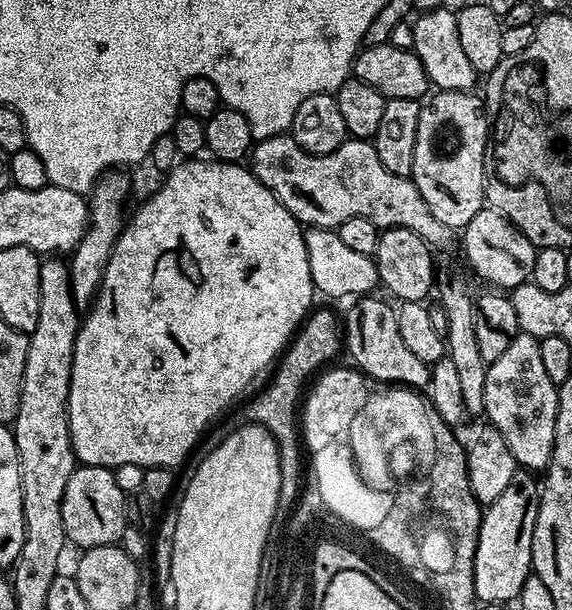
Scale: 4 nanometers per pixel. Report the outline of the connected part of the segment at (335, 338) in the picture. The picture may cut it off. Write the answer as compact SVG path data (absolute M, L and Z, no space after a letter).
M315 309L313 313L307 317L306 321L302 323L300 329L295 333L292 341L287 345L284 353L281 355L280 361L277 363L278 371L274 374L274 379L270 382L270 387L267 388L263 394L258 394L254 398L254 402L250 402L247 406L242 406L238 411L233 411L235 423L250 423L257 424L264 429L269 430L271 436L274 437L274 442L278 446L278 459L280 460L280 472L282 473L282 483L280 484L280 496L278 497L279 507L286 508L290 506L298 498L298 489L302 486L302 452L304 453L303 447L300 445L300 422L296 417L294 419L294 413L296 415L300 410L300 399L303 397L304 388L302 385L306 381L309 383L311 379L315 377L334 357L337 356L338 350L343 349L344 338L340 333L340 318L333 314L330 310L318 310Z

